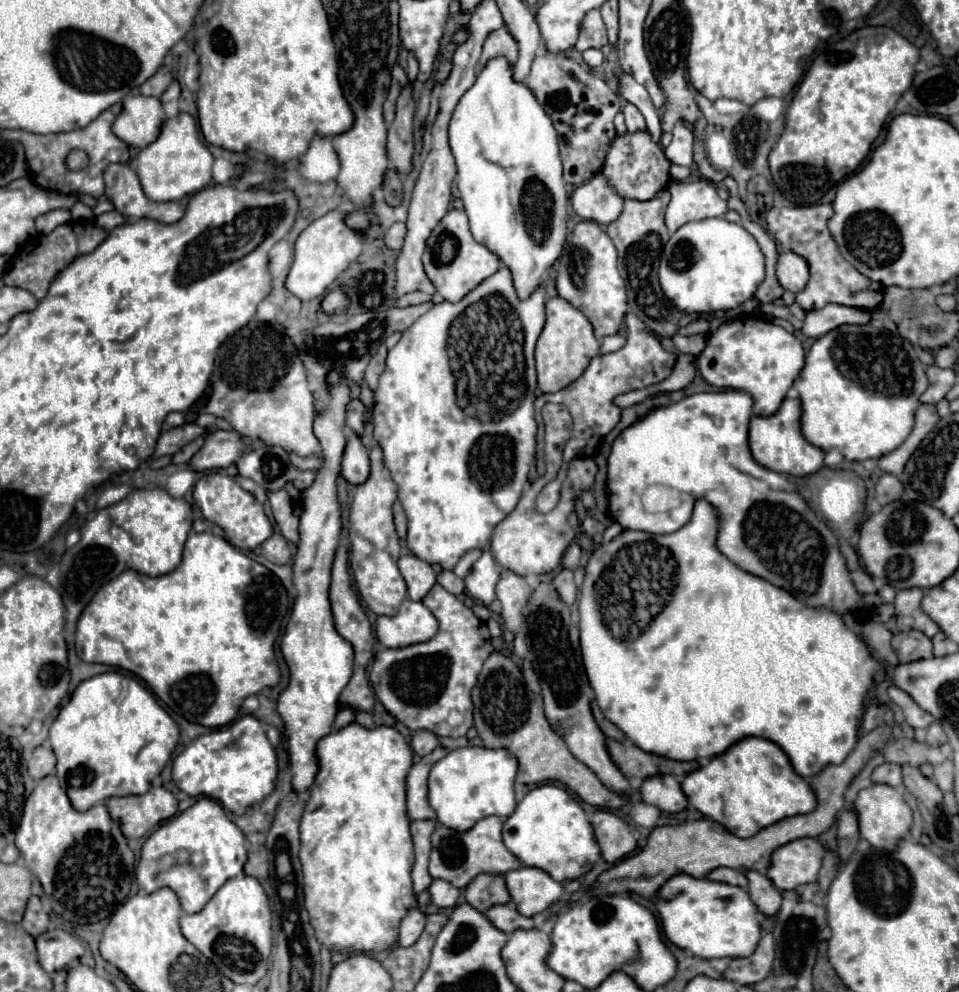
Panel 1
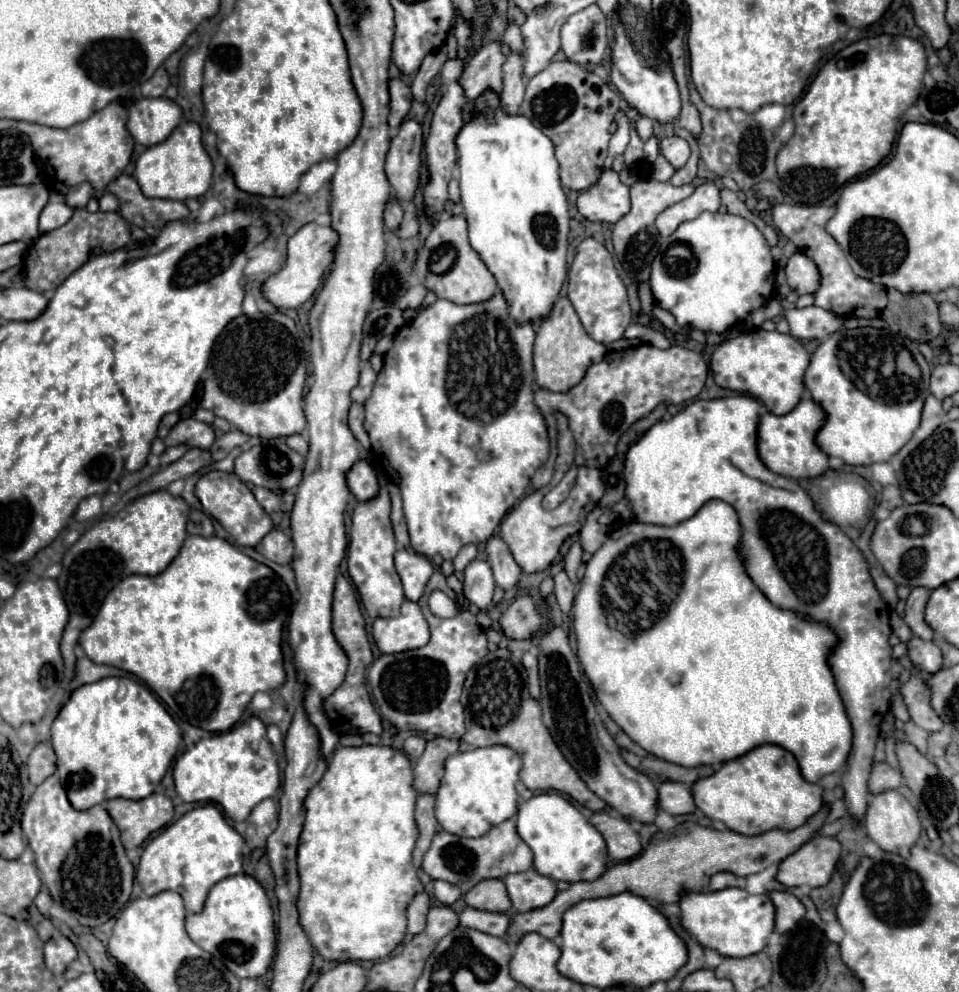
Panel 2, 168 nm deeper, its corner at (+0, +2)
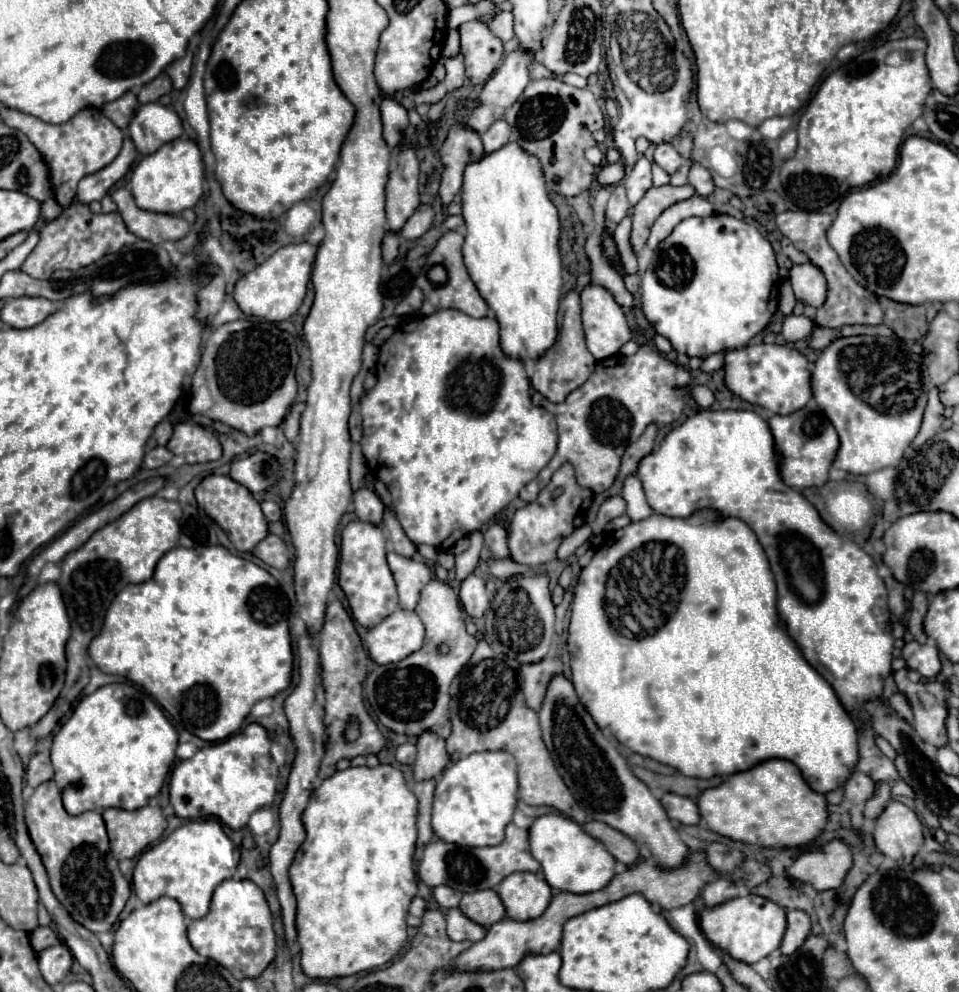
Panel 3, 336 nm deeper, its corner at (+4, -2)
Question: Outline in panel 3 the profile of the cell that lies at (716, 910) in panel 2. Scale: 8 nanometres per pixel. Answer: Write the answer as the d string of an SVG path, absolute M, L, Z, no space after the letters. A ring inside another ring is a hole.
M750 893L726 901L724 905L704 909L704 913L700 915L700 929L712 945L722 947L730 957L752 965L780 947L786 929L786 911L770 899Z

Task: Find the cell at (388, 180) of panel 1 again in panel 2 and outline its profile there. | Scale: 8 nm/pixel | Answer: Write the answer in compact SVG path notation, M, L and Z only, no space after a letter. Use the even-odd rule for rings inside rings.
M392 197L392 199L388 201L386 209L384 209L384 221L386 221L386 225L390 227L390 231L396 231L396 227L398 227L400 221L402 221L402 215L404 215L404 211L402 211L400 203Z

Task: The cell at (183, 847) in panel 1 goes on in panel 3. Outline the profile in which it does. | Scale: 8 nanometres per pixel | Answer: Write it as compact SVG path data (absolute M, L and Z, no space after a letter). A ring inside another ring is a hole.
M190 821L142 853L134 869L134 891L142 903L152 903L164 895L172 897L180 903L184 915L200 919L208 913L214 889L224 879L234 877L239 860L239 848L226 837L218 821Z

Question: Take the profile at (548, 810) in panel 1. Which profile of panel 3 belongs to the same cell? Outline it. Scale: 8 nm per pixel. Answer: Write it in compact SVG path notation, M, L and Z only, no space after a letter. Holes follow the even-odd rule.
M544 815L534 821L530 827L530 851L542 865L542 873L548 885L560 891L578 895L600 891L616 875L616 859L608 853L608 849L564 815Z

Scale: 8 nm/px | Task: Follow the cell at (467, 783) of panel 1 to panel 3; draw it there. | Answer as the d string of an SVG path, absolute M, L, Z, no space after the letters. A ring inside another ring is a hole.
M506 751L472 753L448 769L436 783L432 829L438 839L460 847L498 845L516 809L516 761Z

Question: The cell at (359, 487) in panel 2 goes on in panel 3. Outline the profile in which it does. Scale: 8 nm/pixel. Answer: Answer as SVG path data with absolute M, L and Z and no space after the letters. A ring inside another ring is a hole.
M362 487L356 491L354 495L354 513L360 521L364 523L372 523L372 525L382 525L382 517L384 517L384 503L380 501L380 497L368 489Z

